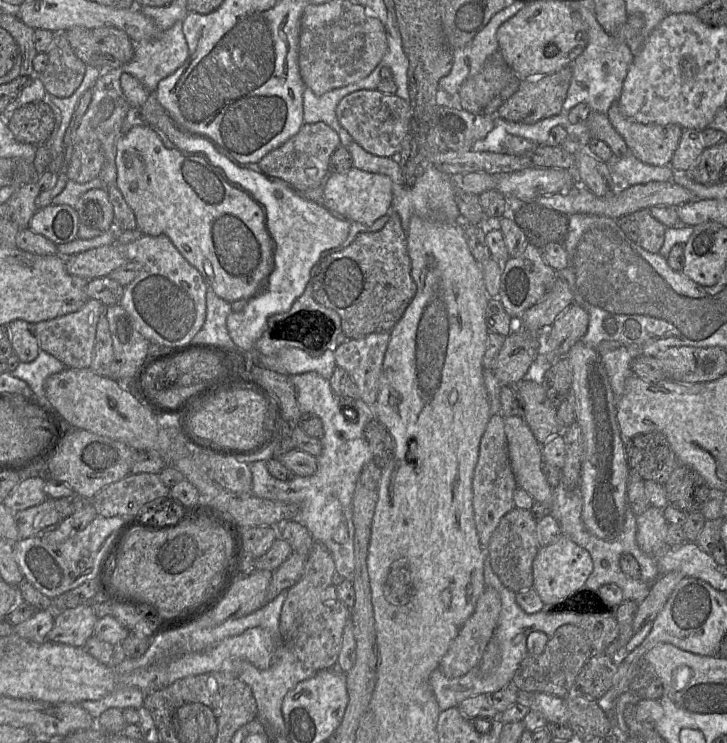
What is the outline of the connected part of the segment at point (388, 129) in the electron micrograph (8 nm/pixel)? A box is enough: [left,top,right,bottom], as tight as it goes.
[336,89,412,158]

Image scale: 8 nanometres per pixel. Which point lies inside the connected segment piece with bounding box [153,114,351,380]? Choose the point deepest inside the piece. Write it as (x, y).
(300, 230)

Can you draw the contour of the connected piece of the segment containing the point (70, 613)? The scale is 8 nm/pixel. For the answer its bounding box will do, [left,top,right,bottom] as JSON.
[47,604,97,648]

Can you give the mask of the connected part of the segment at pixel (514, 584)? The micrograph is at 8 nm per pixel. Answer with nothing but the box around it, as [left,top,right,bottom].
[486,508,541,593]

